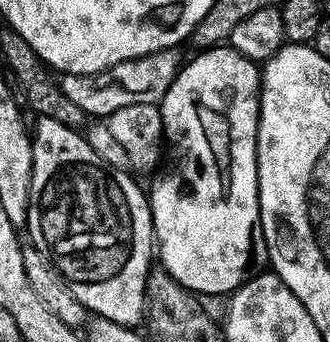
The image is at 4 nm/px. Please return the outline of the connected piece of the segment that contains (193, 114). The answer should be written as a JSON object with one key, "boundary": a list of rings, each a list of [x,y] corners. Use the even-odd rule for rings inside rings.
{"boundary":[[[206,47],[201,50],[199,57],[194,57],[190,62],[183,64],[162,96],[160,108],[162,110],[162,127],[165,140],[168,142],[168,157],[171,157],[170,170],[154,185],[154,190],[149,190],[148,200],[150,213],[154,216],[154,236],[156,249],[160,254],[161,264],[170,273],[174,280],[182,286],[199,295],[206,293],[233,294],[234,290],[241,287],[251,277],[263,272],[268,265],[267,234],[262,231],[262,218],[258,211],[258,110],[260,108],[260,69],[255,62],[235,49],[229,47]]]}

